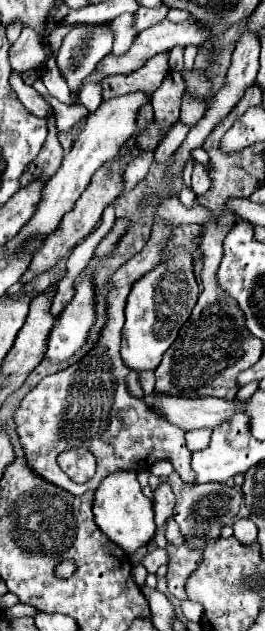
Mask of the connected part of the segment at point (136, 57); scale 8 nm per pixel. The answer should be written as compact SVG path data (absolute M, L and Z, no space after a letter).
M164 20L148 30L142 30L134 44L130 46L130 50L122 56L116 56L116 54L108 54L108 58L102 58L100 60L100 66L96 66L96 72L90 74L90 78L84 80L84 84L90 84L90 82L100 82L104 76L114 76L114 74L130 74L130 72L136 72L140 70L140 66L144 66L144 62L148 62L152 56L160 54L160 52L168 52L172 50L174 46L200 46L204 40L208 38L208 30L198 22L198 20L188 20L188 22L182 22L182 24L174 24L170 20Z

